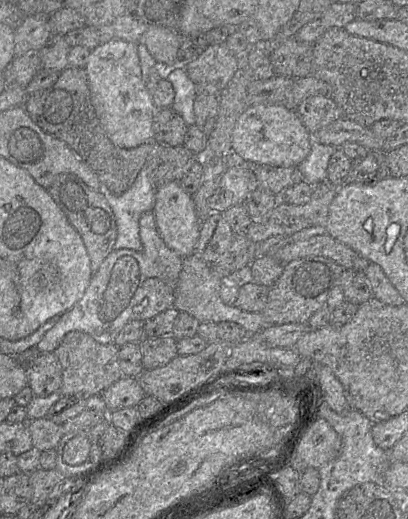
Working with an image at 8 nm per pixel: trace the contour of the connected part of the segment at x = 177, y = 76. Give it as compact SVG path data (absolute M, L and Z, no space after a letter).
M176 65L170 69L163 69L163 72L175 91L170 108L180 114L188 126L195 125L194 101L198 86L189 78L183 66Z

